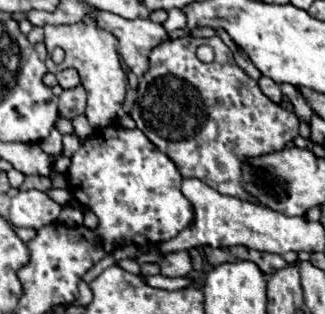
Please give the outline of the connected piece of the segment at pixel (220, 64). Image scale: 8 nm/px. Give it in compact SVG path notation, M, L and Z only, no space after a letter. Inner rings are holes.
M181 36L159 44L149 54L151 68L139 82L139 96L137 96L137 110L133 118L137 128L161 150L165 152L173 164L179 168L183 178L199 178L207 186L215 188L221 194L235 196L241 200L257 202L249 196L241 186L241 164L247 156L261 156L275 150L283 150L295 136L299 134L299 120L293 112L283 110L279 104L269 100L261 90L257 80L249 78L237 64L231 50L223 44L219 36L213 38L191 38ZM207 44L215 52L215 60L205 64L197 58L195 50Z

